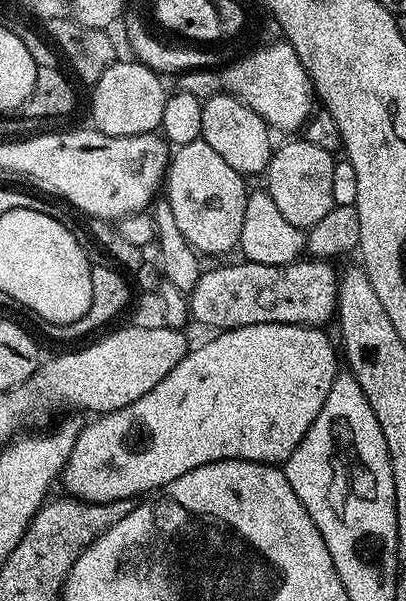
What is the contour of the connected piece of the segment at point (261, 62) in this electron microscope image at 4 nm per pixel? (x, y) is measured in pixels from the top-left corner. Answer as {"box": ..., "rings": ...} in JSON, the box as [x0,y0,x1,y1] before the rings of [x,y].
{"box":[177,41,317,132],"rings":[[[286,41],[257,47],[252,55],[247,55],[236,63],[228,62],[220,71],[198,69],[180,74],[177,79],[178,90],[193,93],[201,100],[220,92],[235,95],[245,105],[249,105],[253,113],[261,116],[267,122],[268,128],[276,132],[306,128],[308,119],[316,110],[317,96],[315,88],[311,86],[309,73],[305,73],[305,65],[301,65],[301,57],[297,57],[297,53]]]}

